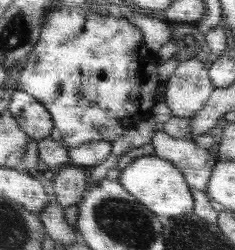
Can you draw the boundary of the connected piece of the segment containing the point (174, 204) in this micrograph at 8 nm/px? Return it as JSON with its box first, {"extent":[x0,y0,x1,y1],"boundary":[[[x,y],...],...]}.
{"extent":[121,155,196,219],"boundary":[[[147,155],[134,160],[121,175],[121,183],[141,202],[157,212],[163,219],[196,213],[196,199],[185,172],[173,161],[157,155]]]}

